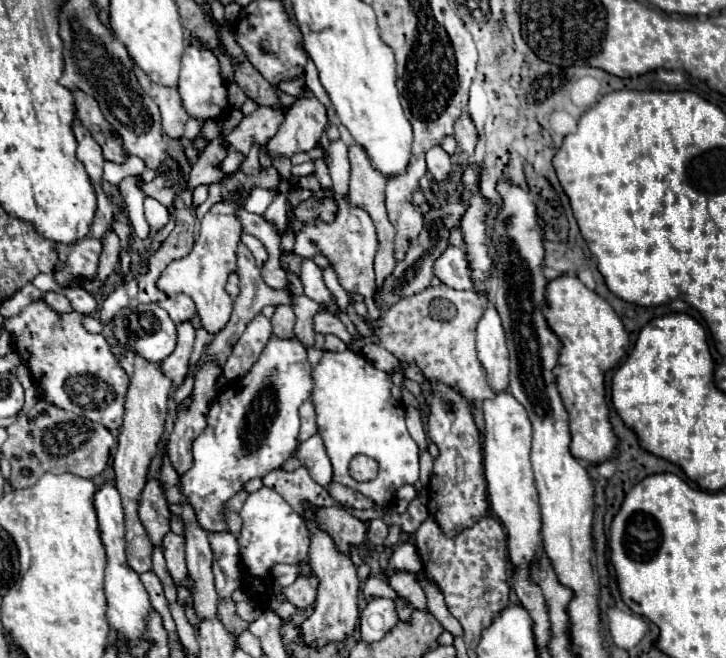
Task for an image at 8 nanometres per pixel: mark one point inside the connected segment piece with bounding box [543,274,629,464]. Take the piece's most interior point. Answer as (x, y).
(592, 337)

